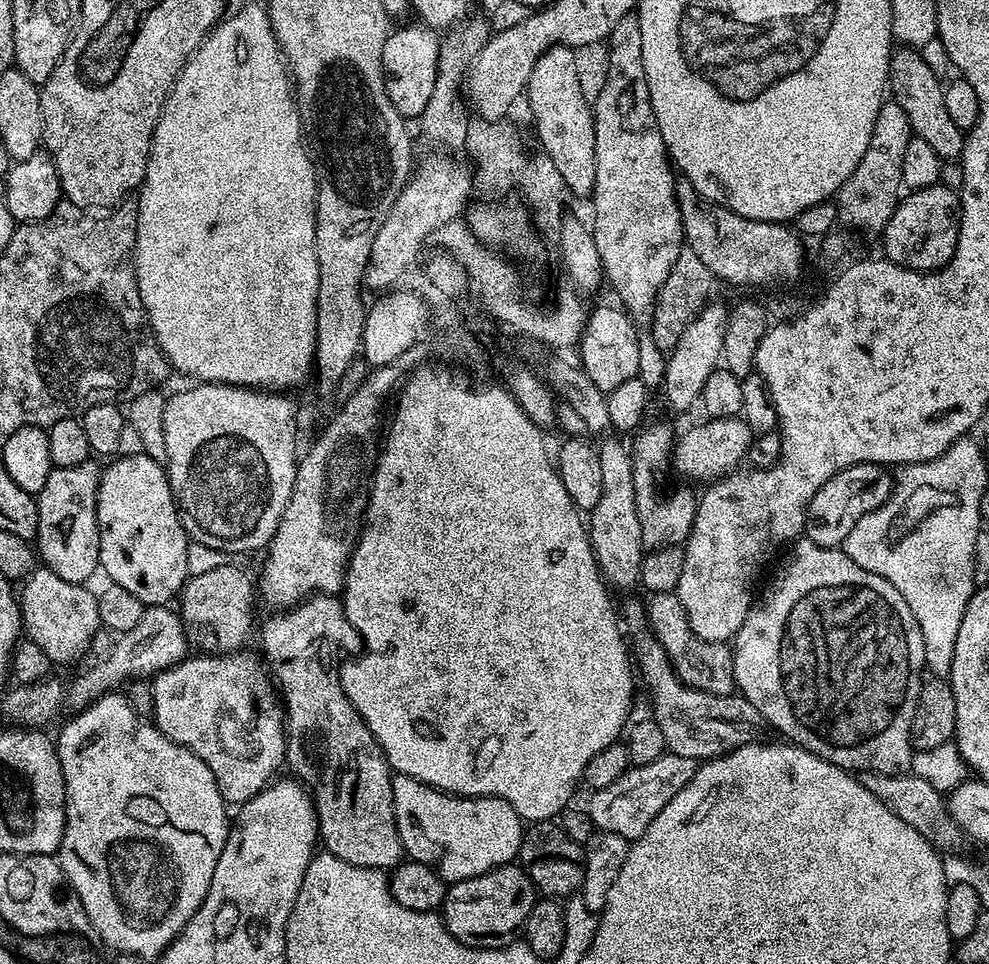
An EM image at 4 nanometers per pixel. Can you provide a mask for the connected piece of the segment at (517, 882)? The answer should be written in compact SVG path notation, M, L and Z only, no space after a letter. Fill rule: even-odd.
M515 863L503 864L481 876L455 881L447 889L442 907L444 925L455 940L466 946L500 948L505 938L515 937L512 935L523 929L537 899L538 890L524 869Z

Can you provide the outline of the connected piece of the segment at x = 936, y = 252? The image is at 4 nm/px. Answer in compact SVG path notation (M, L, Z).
M942 183L909 191L884 227L883 255L911 272L935 272L950 262L960 233L960 194Z

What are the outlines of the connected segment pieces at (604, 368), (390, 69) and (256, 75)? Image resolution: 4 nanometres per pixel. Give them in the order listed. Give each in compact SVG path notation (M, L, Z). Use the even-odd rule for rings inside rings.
M619 307L616 308L596 308L593 312L591 309L582 325L578 345L580 367L588 375L590 383L605 393L614 390L614 386L622 386L622 382L637 379L640 371L638 346L641 333L636 332L637 325L632 317Z
M408 24L397 32L396 29L389 31L386 42L379 48L384 67L386 94L400 116L423 117L426 102L430 102L430 93L434 90L434 78L440 57L440 41L441 37L435 36L430 29L423 28L420 24Z
M244 4L232 17L229 15L226 22L221 22L212 29L210 38L196 50L196 55L191 56L186 66L176 79L176 85L168 93L168 99L164 101L164 109L156 120L156 129L152 139L152 149L148 155L148 165L144 182L138 189L138 230L136 231L136 281L142 298L142 306L148 315L148 324L152 327L152 334L160 344L164 357L169 365L180 372L185 372L196 382L208 381L214 384L232 384L238 388L250 388L253 390L292 390L299 384L309 383L314 372L314 361L316 358L316 303L318 302L318 254L316 253L316 182L317 175L314 161L306 147L304 129L300 127L300 108L296 104L296 94L287 63L280 54L280 47L276 41L276 35L272 29L272 23L268 17L267 7L260 4Z

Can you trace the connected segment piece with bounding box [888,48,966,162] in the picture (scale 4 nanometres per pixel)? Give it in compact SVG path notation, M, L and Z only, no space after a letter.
M897 49L889 59L890 96L898 106L902 106L902 110L906 110L912 134L923 138L940 155L941 161L955 161L964 152L966 132L956 126L949 117L943 97L945 85L940 80L941 77L927 66L915 49Z

